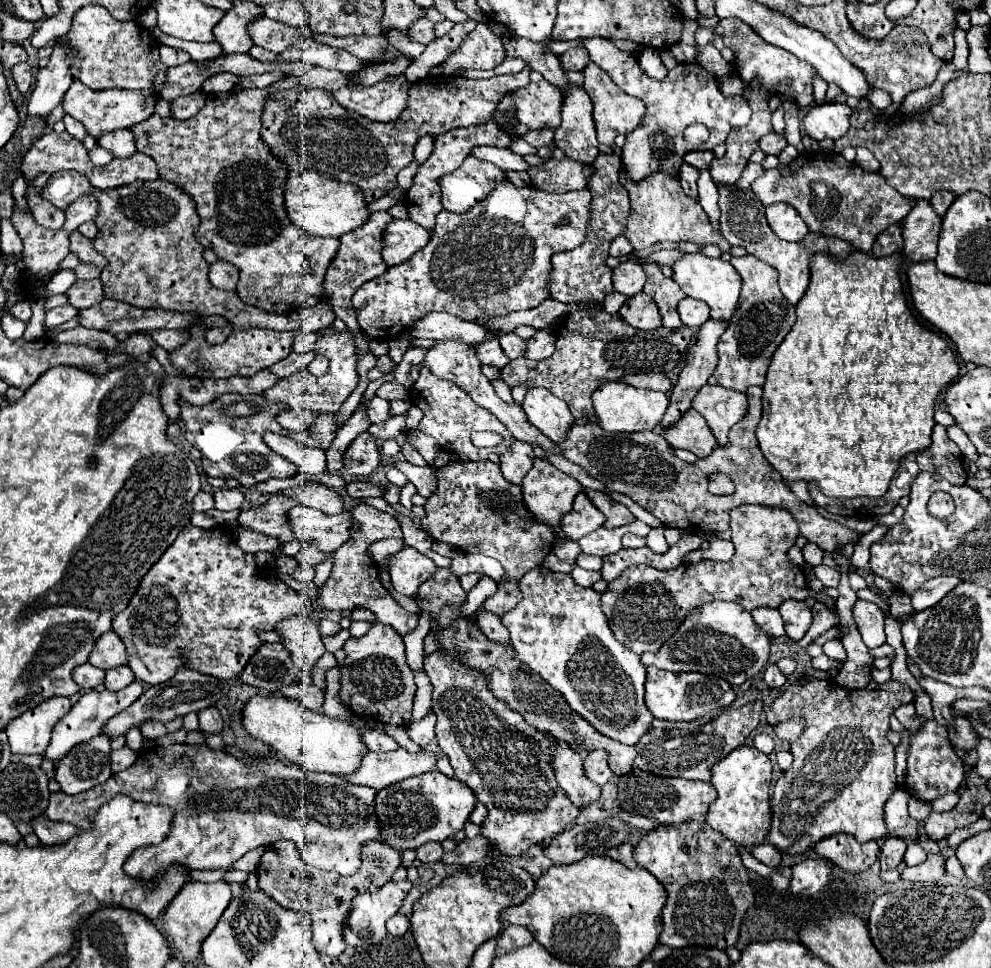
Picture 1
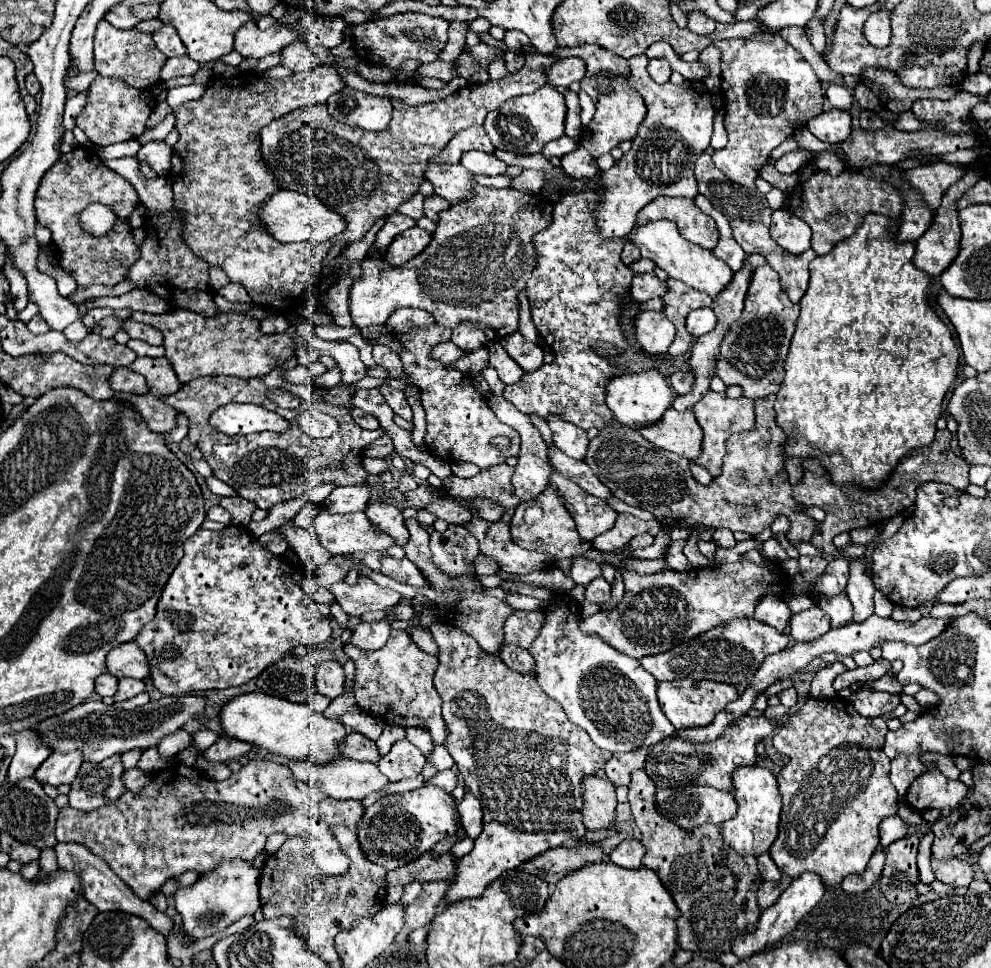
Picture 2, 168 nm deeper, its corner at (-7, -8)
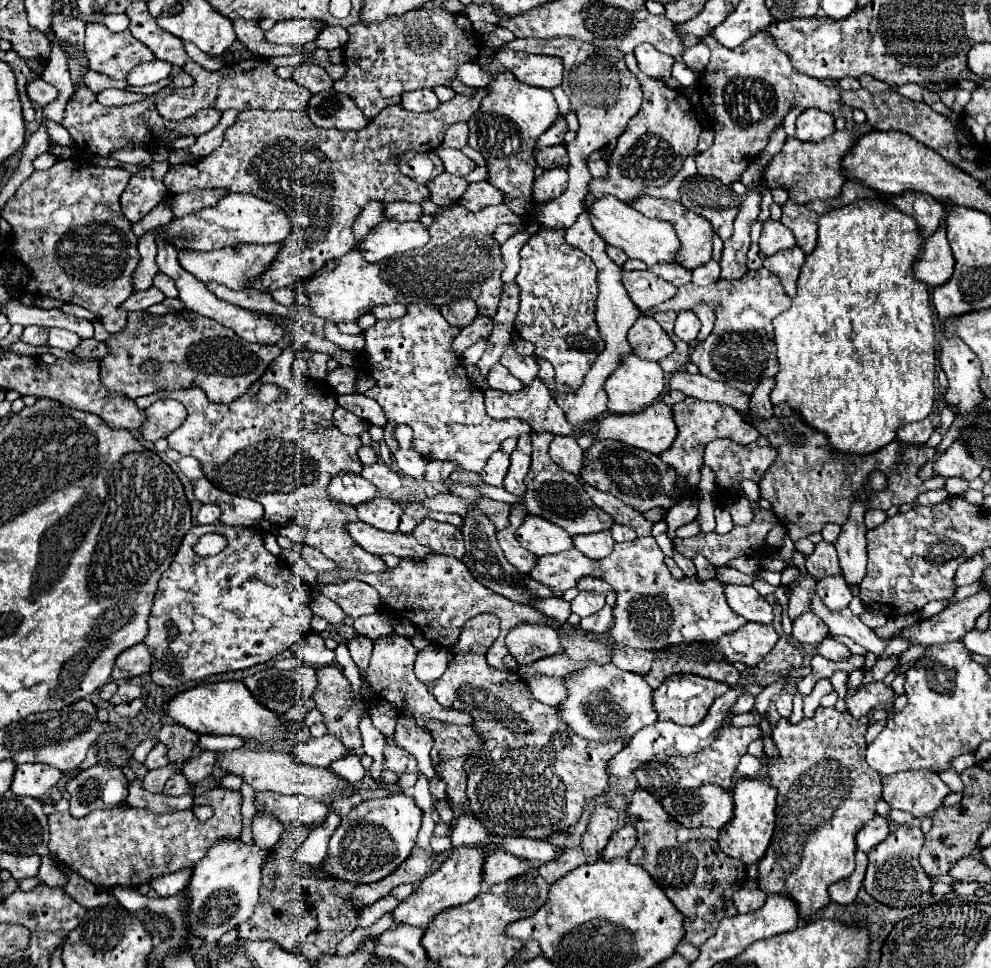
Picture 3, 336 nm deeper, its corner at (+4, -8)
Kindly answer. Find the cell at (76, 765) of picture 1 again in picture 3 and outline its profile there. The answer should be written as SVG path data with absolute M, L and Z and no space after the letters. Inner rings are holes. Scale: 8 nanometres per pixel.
M98 762L96 766L80 772L66 786L70 792L70 814L82 818L92 810L116 808L126 800L128 780L120 768Z

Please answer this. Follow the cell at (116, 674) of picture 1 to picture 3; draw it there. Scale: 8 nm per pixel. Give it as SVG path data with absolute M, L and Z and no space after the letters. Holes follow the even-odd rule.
M124 682L118 686L118 692L110 698L110 704L116 706L116 704L122 704L122 702L130 702L130 700L136 700L140 698L142 692L140 692L140 686L136 684L130 684L130 682Z

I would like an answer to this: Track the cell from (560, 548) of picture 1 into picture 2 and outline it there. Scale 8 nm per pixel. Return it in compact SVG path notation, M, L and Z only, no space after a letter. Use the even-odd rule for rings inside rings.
M579 556L573 560L573 570L569 576L575 580L575 584L587 586L599 574L601 574L601 566L595 560L585 560L585 556Z

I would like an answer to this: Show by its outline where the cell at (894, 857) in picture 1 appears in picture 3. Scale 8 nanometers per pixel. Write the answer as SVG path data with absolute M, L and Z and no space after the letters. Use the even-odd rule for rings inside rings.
M896 826L890 836L874 846L868 854L866 892L878 902L892 908L912 908L932 898L932 880L918 862L920 848L924 844L924 832L920 826Z

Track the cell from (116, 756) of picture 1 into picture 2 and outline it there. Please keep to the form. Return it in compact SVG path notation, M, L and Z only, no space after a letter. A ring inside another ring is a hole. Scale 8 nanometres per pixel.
M129 768L129 770L123 772L123 784L131 792L139 792L143 786L149 784L149 780L151 780L149 774L139 770L139 768Z

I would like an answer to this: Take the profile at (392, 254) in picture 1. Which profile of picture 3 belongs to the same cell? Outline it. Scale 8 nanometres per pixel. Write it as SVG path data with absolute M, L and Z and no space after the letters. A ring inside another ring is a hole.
M384 220L366 234L366 240L360 242L356 250L362 254L364 260L380 262L388 256L422 248L428 238L428 228L420 222L398 224L396 220Z

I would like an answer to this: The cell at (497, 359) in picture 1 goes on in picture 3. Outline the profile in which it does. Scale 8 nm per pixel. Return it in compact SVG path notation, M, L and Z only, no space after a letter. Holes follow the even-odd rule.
M494 364L492 370L488 372L488 386L500 392L508 392L508 394L514 394L524 388L524 384L516 376L512 376L508 368L504 368L502 364Z

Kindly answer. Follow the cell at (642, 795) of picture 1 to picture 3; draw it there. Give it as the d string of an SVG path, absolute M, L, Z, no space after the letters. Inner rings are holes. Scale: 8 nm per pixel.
M704 784L700 788L670 794L662 800L662 806L686 828L710 826L722 830L734 816L732 794L716 784Z

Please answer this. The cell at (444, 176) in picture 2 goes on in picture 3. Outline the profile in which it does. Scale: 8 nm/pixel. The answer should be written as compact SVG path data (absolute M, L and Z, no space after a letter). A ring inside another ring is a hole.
M402 152L398 158L398 166L402 170L402 174L406 174L408 178L426 184L432 178L436 178L438 174L444 172L442 160L434 154L434 152Z

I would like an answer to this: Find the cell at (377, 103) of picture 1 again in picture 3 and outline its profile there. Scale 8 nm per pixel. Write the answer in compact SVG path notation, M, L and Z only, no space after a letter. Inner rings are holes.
M334 90L314 94L306 112L308 118L320 128L362 130L368 126L368 118L356 108L356 104L346 94Z

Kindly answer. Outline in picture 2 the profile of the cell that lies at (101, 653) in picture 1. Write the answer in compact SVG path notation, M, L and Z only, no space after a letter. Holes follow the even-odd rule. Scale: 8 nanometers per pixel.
M125 642L113 648L105 660L105 668L115 678L147 678L149 676L149 662L145 654L139 650L137 644Z

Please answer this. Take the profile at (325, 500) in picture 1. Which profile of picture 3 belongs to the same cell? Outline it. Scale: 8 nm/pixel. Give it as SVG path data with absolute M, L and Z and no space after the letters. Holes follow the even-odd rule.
M342 472L342 474L334 476L328 486L328 492L336 500L350 504L350 506L358 506L358 504L368 502L378 496L378 488L372 482L368 482L360 474L352 474L352 472Z

